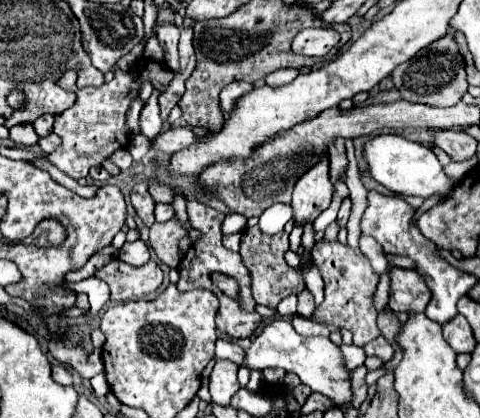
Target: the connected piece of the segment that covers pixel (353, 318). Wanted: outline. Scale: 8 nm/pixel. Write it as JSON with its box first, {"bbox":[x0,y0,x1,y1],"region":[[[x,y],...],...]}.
{"bbox":[312,241,380,347],"region":[[[318,241],[314,245],[314,253],[312,259],[316,263],[316,267],[322,273],[322,279],[326,283],[324,287],[324,301],[322,305],[314,311],[314,319],[326,325],[332,325],[336,329],[348,329],[354,337],[354,345],[364,347],[366,343],[370,343],[372,339],[376,339],[380,335],[378,327],[376,327],[376,309],[372,305],[372,295],[376,291],[376,283],[378,283],[378,275],[372,271],[368,259],[362,255],[360,249],[350,249],[348,245],[340,245],[336,243],[328,243],[328,241]]]}

